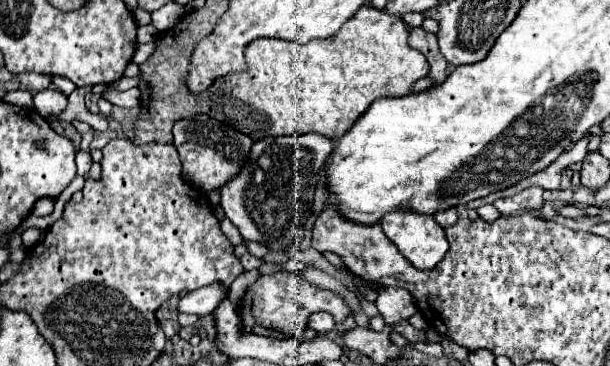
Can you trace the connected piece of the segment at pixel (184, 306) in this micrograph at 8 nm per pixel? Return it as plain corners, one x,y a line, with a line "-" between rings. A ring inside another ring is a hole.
213,282
209,286
189,292
183,300
179,300
179,312
199,314
199,316
211,314
227,298
229,290
225,290
225,288
227,286
221,282

